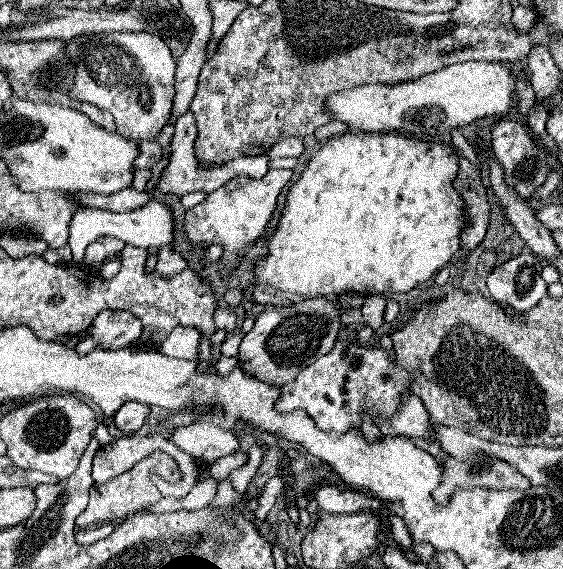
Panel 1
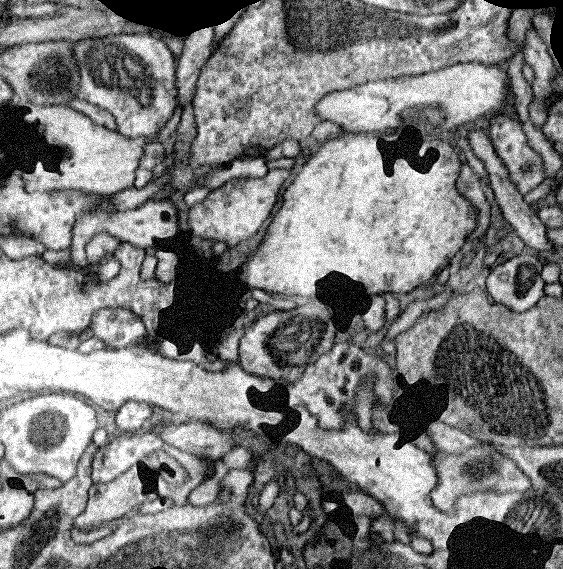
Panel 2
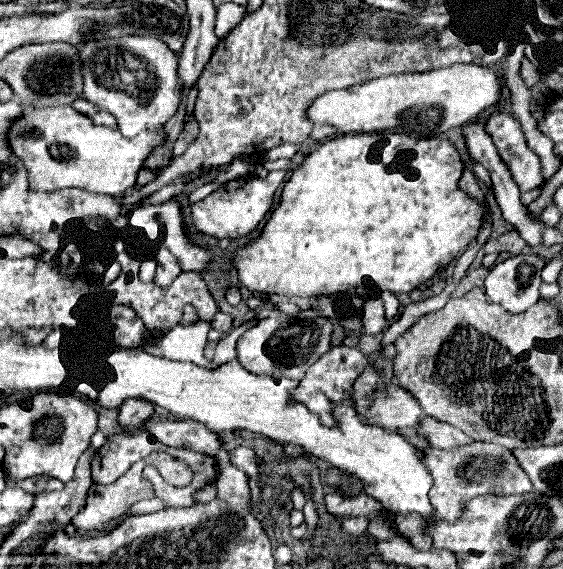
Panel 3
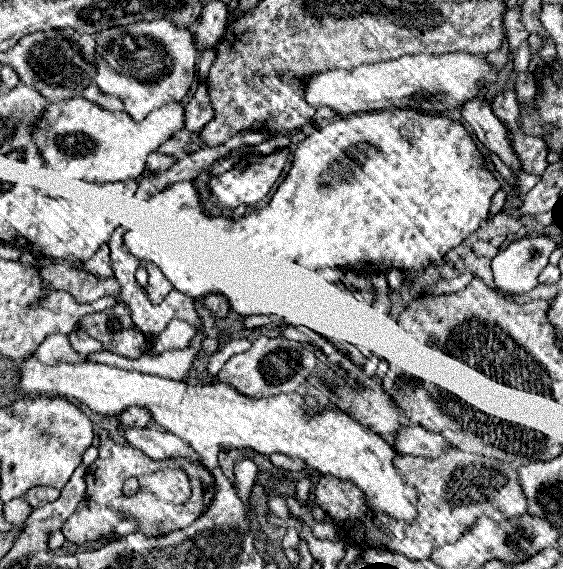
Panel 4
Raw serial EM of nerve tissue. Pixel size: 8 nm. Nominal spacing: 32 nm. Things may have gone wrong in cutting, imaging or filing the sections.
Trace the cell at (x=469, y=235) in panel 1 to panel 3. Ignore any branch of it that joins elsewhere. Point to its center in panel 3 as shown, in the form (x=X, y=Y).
(x=469, y=183)

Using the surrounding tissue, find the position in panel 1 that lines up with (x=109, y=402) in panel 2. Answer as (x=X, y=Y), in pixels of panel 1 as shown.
(x=109, y=402)

